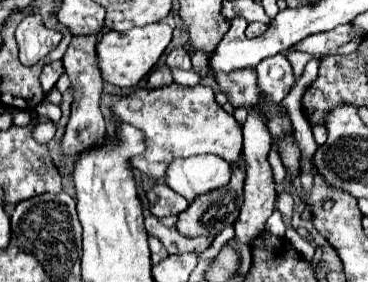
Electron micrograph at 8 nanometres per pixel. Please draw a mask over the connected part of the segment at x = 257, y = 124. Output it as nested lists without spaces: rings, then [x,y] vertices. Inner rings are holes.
[[[250,113],[244,127],[244,163],[246,163],[246,183],[244,183],[244,205],[240,209],[240,215],[234,223],[236,229],[236,241],[242,245],[250,245],[256,235],[264,233],[264,223],[274,211],[274,199],[276,199],[276,185],[272,177],[272,169],[268,165],[268,151],[272,149],[272,137],[268,135],[266,121],[260,117],[260,113]]]

